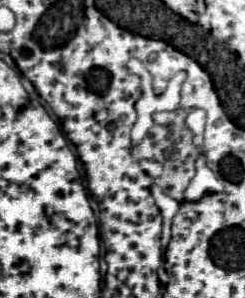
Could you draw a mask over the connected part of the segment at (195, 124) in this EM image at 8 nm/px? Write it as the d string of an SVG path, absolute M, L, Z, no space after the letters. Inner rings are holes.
M195 110L189 118L187 118L187 126L191 128L191 132L195 132L195 144L201 142L201 134L203 134L203 126L205 126L205 112L203 110Z

